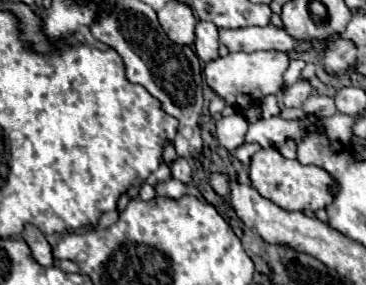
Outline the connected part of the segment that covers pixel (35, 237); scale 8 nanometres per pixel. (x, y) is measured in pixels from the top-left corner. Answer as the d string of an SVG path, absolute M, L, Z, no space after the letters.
M25 225L25 231L23 231L21 237L27 241L27 245L31 249L31 255L39 265L49 267L49 265L55 263L53 253L51 253L51 245L47 243L45 235L35 225Z

